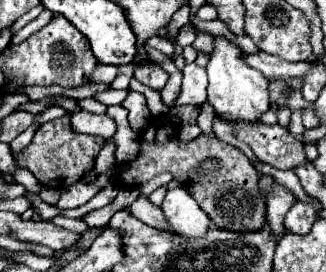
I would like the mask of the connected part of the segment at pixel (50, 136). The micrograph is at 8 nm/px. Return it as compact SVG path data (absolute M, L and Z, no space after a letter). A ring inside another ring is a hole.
M64 115L60 119L42 123L38 127L38 131L34 133L30 145L20 155L16 155L16 161L20 167L30 169L42 185L60 189L60 185L66 187L66 183L80 181L82 175L94 167L94 161L96 161L100 149L102 149L102 137L76 133L72 129L70 115Z

